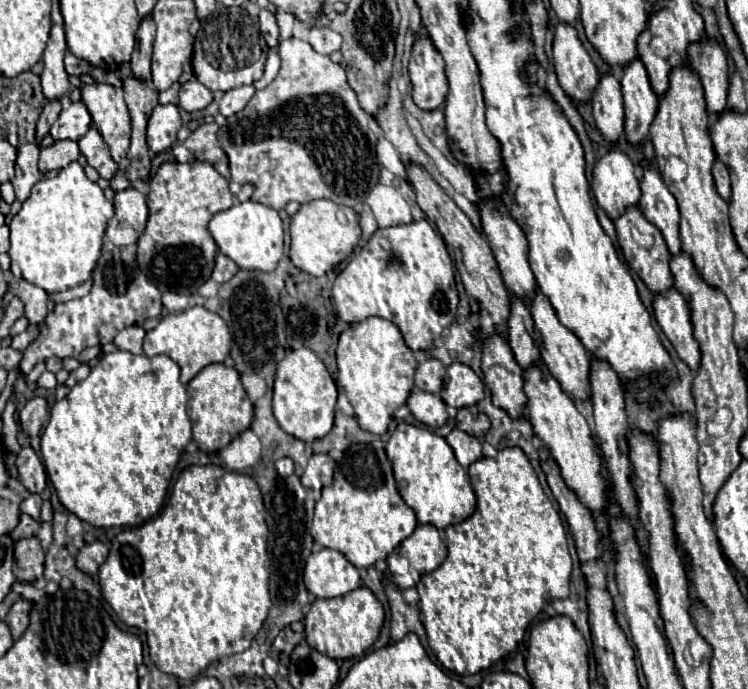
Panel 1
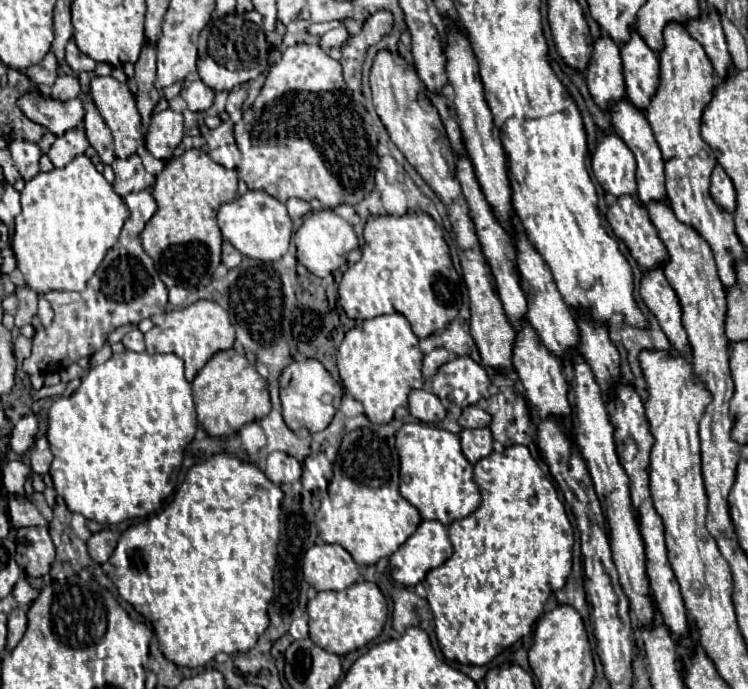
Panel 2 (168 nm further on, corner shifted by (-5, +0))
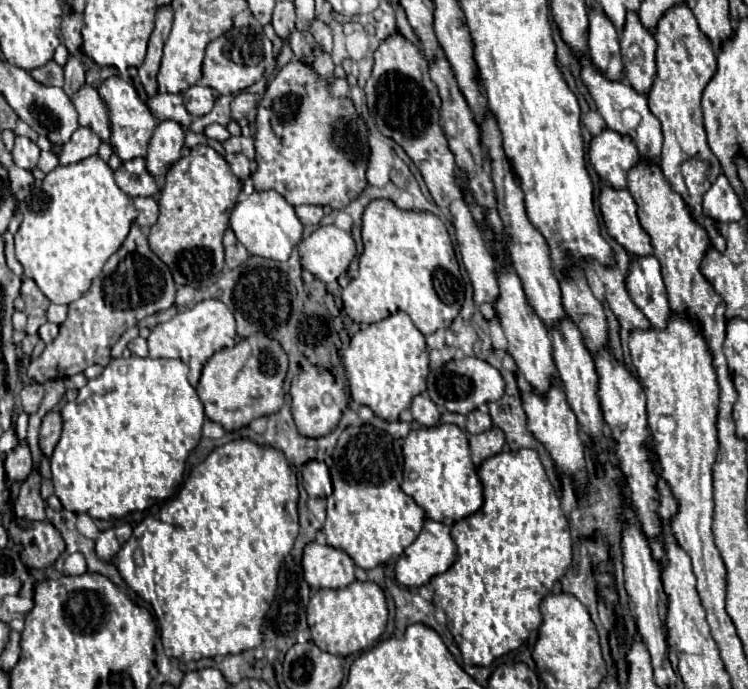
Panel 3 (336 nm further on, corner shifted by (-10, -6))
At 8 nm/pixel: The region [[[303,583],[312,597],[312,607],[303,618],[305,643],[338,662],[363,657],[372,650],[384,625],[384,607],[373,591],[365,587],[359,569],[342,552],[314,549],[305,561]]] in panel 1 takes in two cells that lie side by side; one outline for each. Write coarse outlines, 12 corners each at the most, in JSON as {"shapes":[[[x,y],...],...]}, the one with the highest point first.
{"shapes":[[[316,548],[303,583],[315,599],[361,587],[342,552]],[[364,583],[312,598],[303,641],[338,662],[372,650],[384,607]]]}

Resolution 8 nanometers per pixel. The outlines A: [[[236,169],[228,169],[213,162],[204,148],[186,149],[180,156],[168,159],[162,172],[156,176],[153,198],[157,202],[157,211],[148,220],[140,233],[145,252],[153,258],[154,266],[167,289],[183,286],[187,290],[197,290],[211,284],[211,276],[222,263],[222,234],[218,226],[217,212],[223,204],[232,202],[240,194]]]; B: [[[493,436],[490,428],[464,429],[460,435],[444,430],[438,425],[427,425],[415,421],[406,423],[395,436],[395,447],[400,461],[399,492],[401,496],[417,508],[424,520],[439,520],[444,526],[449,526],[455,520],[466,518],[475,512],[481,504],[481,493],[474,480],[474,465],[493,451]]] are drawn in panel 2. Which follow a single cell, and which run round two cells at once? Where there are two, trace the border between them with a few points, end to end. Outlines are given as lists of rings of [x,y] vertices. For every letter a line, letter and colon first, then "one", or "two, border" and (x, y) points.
A: one
B: two, border (460, 435), (459, 442), (462, 454), (473, 465)

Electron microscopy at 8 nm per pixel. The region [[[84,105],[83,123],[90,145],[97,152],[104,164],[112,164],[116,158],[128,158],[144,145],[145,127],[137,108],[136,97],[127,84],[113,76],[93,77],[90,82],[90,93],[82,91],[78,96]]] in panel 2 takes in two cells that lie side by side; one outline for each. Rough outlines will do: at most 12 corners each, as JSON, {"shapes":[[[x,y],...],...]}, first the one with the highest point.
{"shapes":[[[110,75],[90,95],[111,129],[116,158],[144,145],[136,97]],[[82,91],[83,123],[102,163],[116,159],[111,129]]]}

